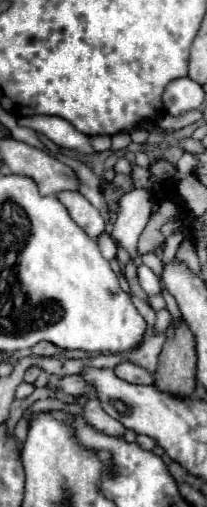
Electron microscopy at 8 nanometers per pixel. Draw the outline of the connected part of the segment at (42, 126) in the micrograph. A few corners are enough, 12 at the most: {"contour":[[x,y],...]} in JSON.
{"contour":[[30,116],[18,124],[48,134],[60,148],[96,154],[86,134],[58,116]]}

